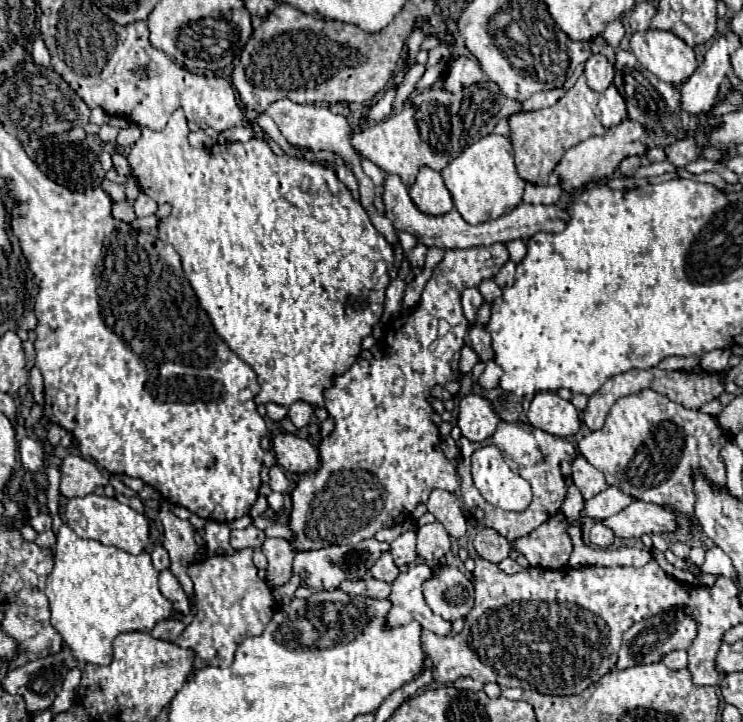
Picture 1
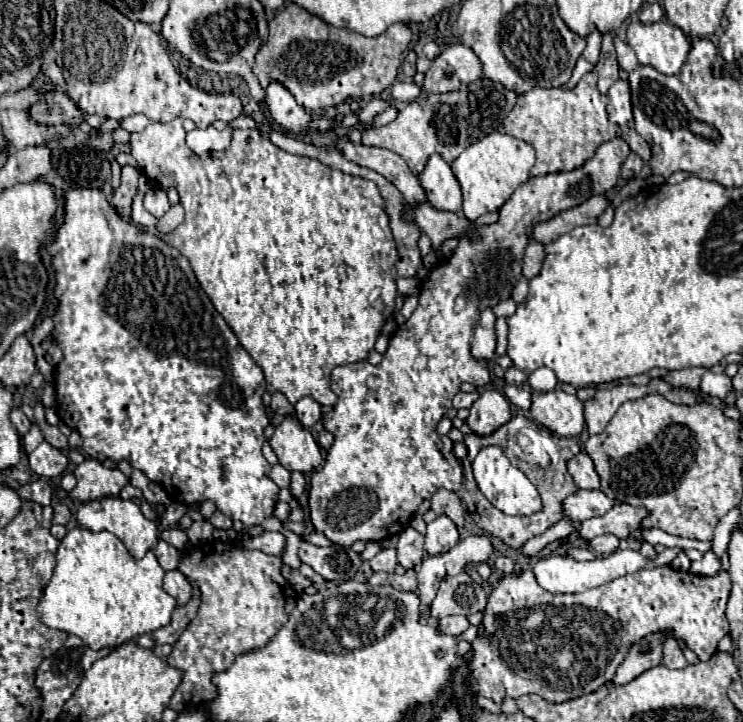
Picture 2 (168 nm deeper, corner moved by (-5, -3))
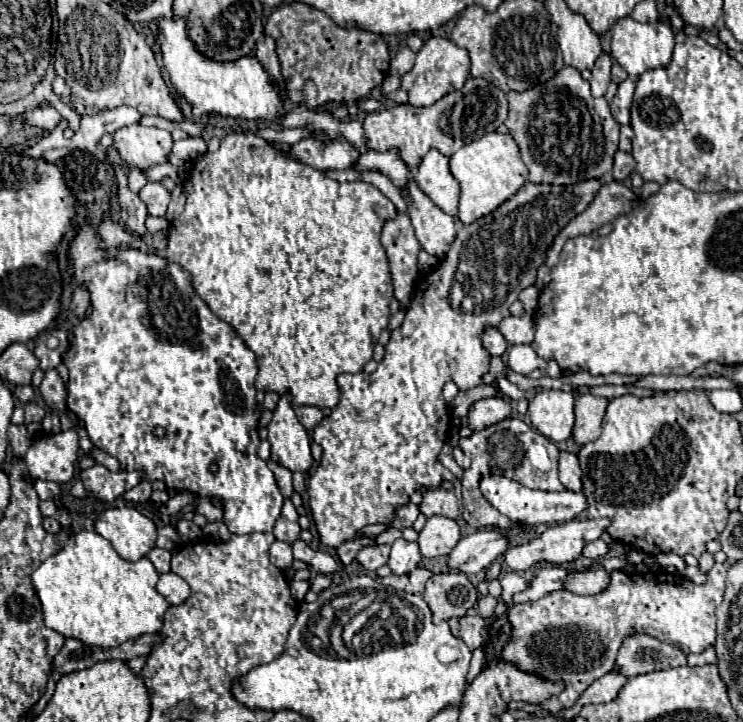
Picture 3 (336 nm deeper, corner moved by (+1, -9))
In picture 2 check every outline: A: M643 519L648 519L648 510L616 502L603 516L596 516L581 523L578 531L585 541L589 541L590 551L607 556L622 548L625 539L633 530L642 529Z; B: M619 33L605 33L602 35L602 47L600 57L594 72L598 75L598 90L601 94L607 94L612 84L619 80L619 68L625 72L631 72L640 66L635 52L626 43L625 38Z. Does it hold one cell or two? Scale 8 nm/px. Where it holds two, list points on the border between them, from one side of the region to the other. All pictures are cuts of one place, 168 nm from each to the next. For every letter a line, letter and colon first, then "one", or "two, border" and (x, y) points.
A: two, border (590, 541), (600, 533), (613, 533), (621, 543)
B: two, border (613, 34), (611, 39), (617, 63), (620, 66)

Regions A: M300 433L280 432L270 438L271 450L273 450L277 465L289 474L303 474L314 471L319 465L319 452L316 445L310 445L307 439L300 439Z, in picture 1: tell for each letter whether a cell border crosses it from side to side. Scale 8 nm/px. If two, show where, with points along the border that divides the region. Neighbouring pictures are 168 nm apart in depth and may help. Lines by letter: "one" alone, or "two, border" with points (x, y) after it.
A: one

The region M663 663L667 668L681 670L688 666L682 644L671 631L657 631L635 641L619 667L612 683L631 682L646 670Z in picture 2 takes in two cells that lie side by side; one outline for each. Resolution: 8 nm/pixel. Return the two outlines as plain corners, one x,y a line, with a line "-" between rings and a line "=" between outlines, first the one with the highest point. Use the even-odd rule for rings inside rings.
657,631
635,641
619,667
612,683
623,685
631,682
646,670
663,662
663,646
668,638
674,638
671,631
=
668,638
663,646
663,662
667,668
681,670
688,666
682,651
682,644
675,638

